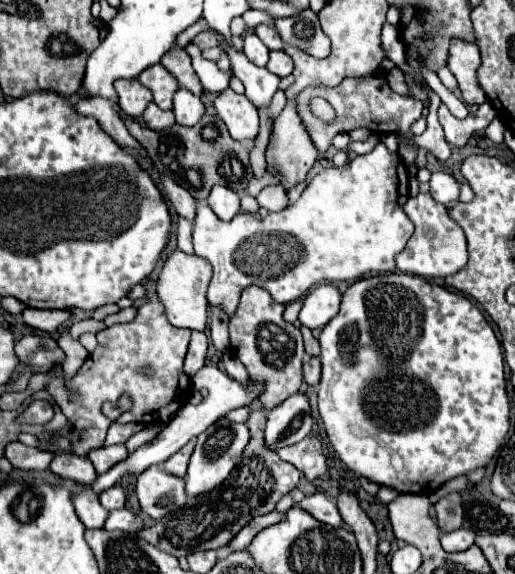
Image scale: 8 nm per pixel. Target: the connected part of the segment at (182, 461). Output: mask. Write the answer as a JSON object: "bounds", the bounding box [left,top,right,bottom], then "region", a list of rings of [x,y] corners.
{"bounds":[164,437,197,477],"region":[[[193,437],[184,447],[182,451],[174,453],[170,459],[166,459],[164,463],[164,469],[172,475],[178,475],[178,477],[184,477],[186,475],[186,467],[188,467],[188,461],[190,461],[190,455],[192,455],[192,449],[194,449],[197,442],[197,438]]]}

